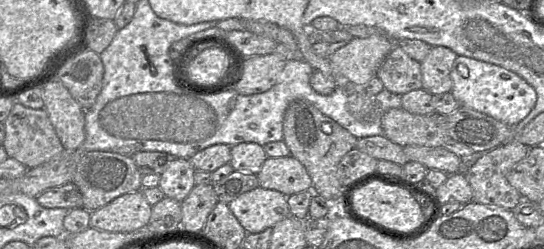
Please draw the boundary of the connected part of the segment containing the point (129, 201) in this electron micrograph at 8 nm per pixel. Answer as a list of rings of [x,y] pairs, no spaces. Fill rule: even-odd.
[[[138,190],[118,196],[90,212],[90,227],[109,232],[131,232],[149,224],[152,206]]]

